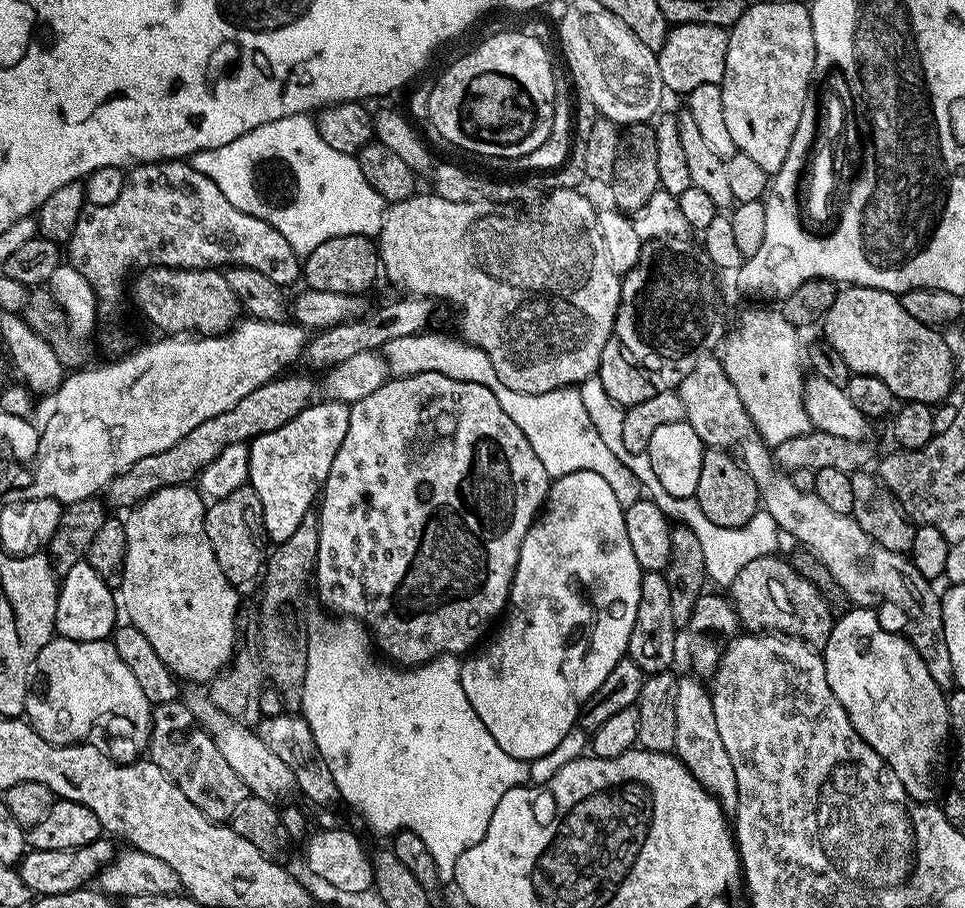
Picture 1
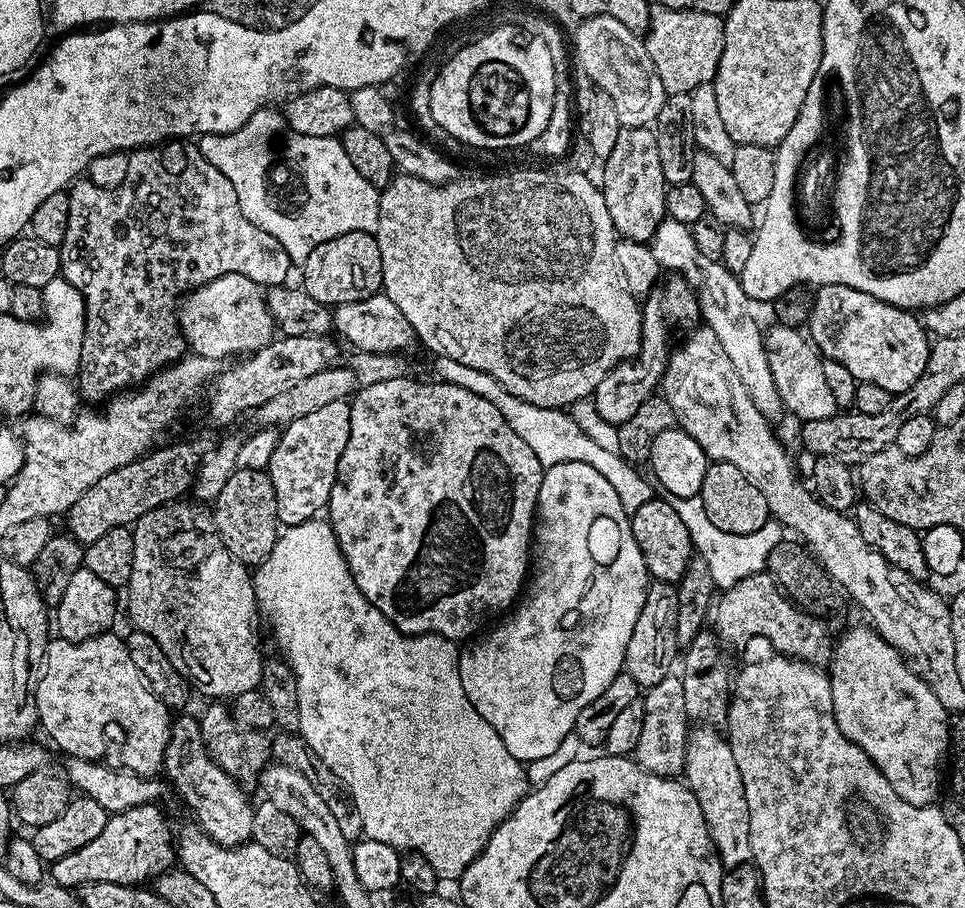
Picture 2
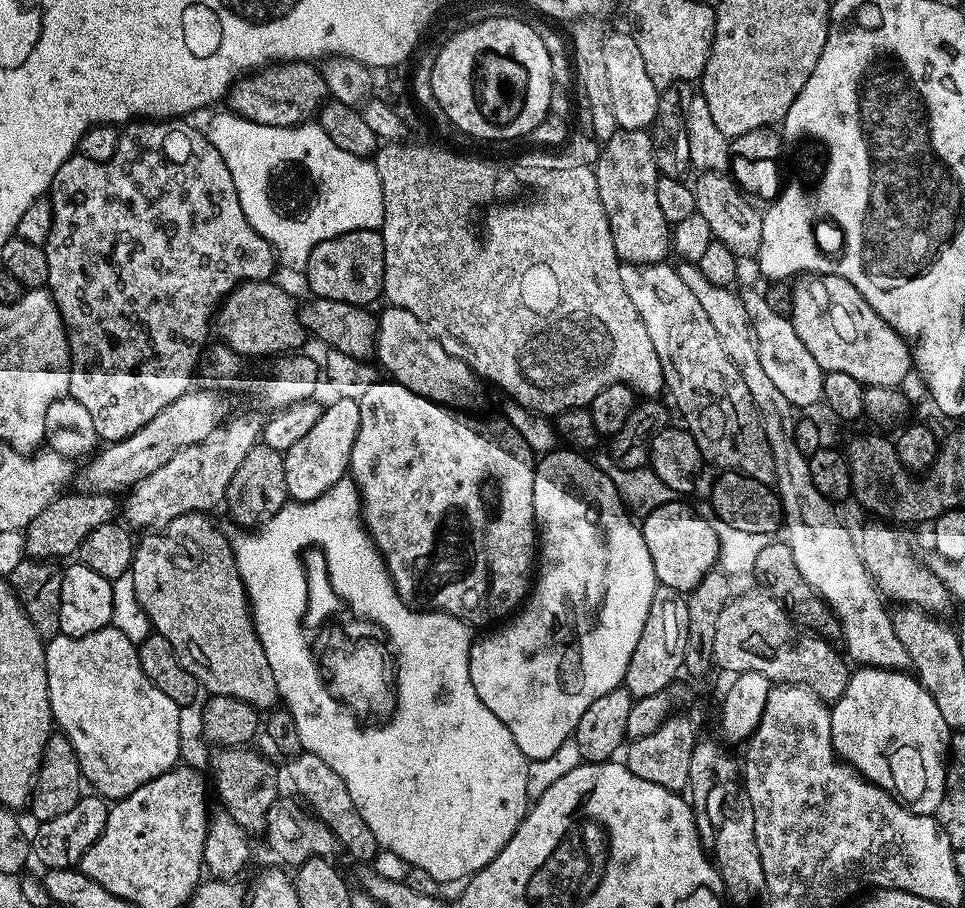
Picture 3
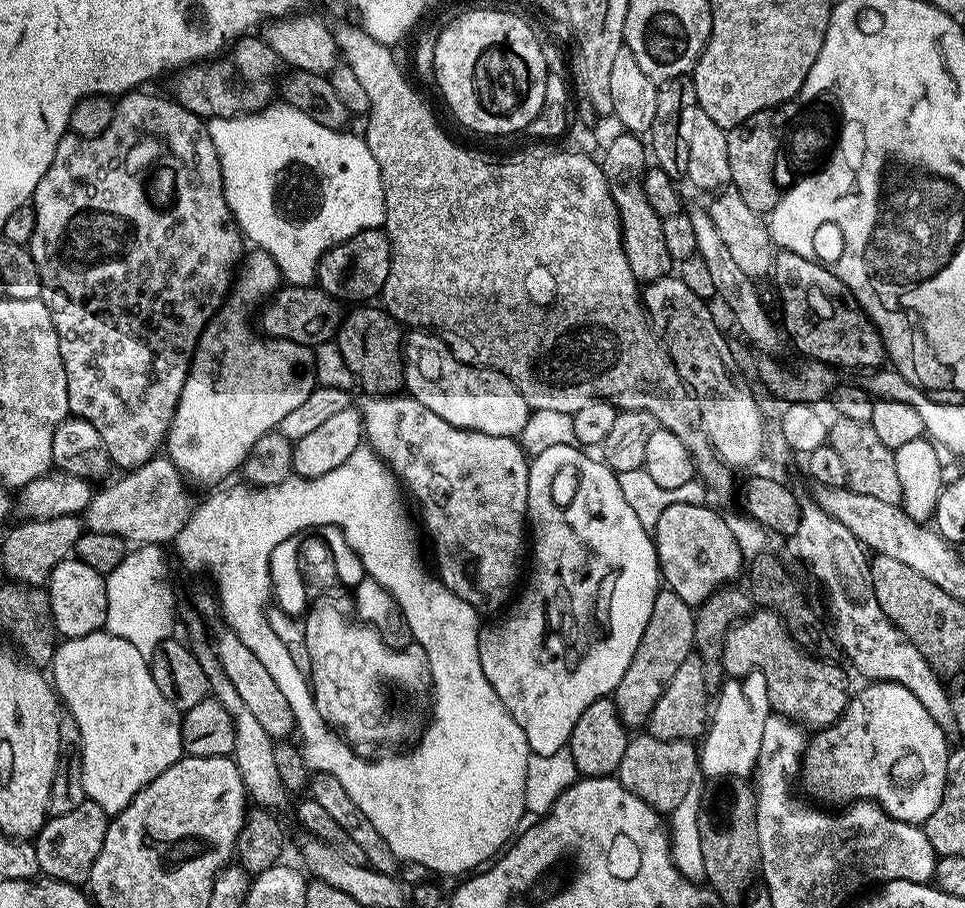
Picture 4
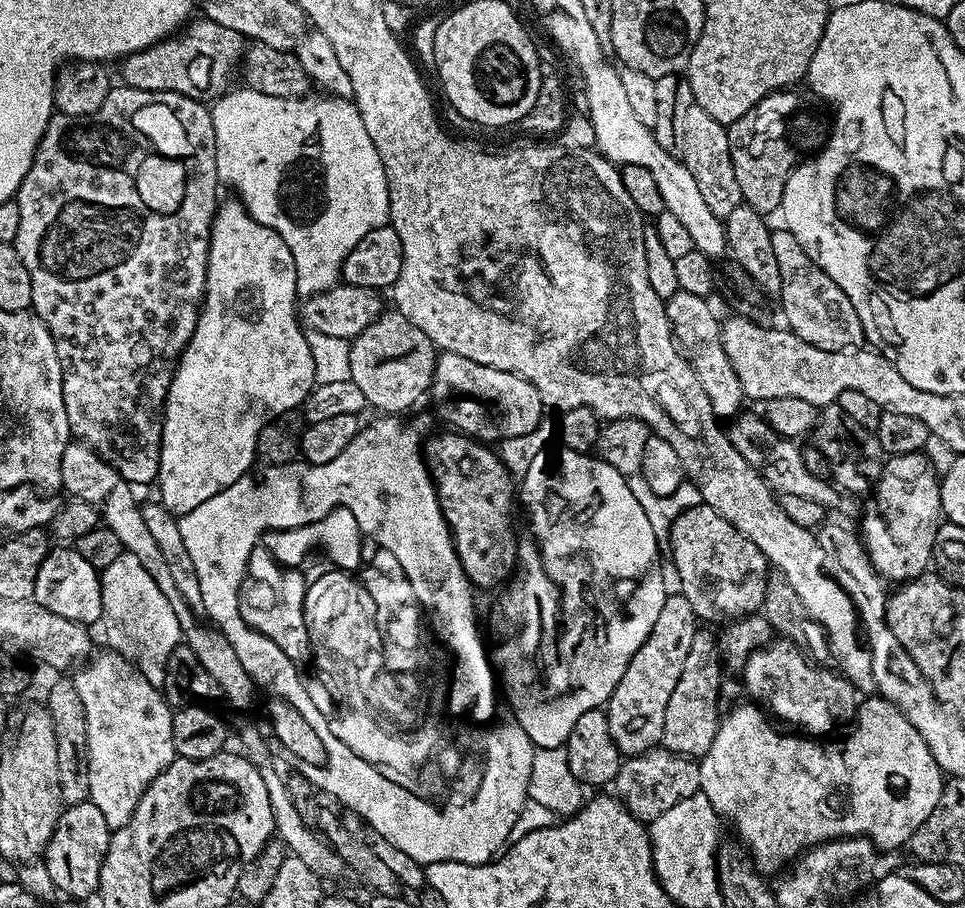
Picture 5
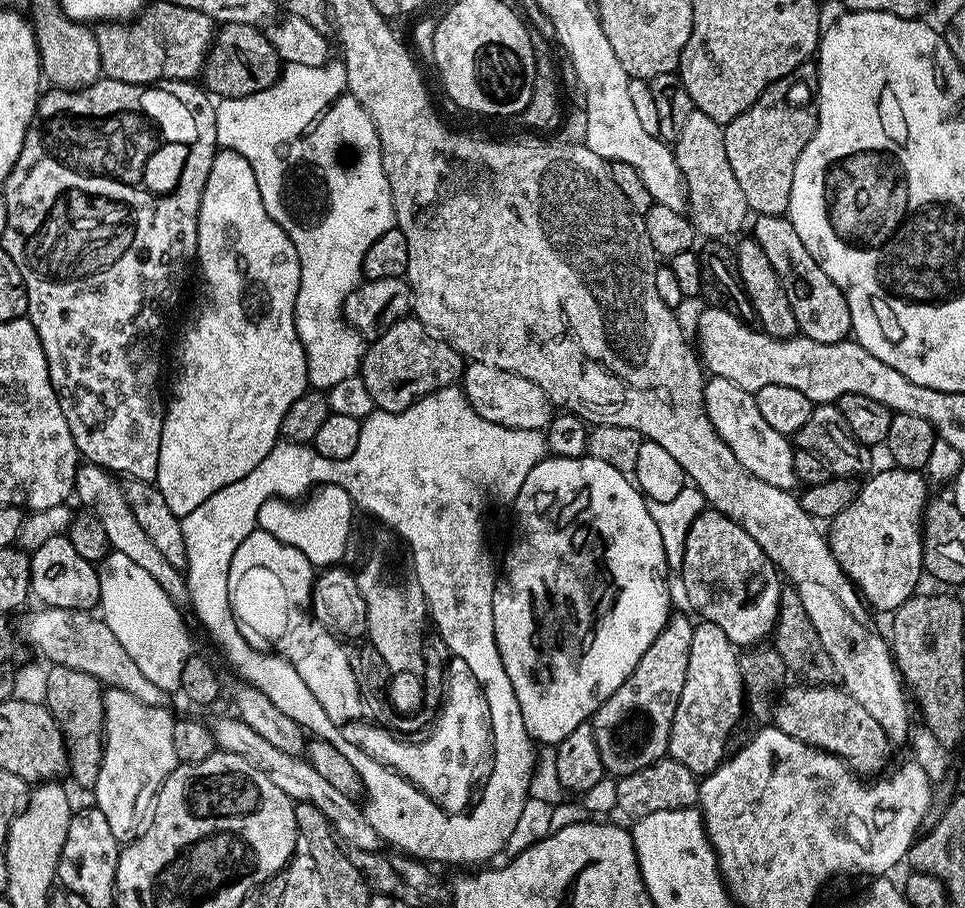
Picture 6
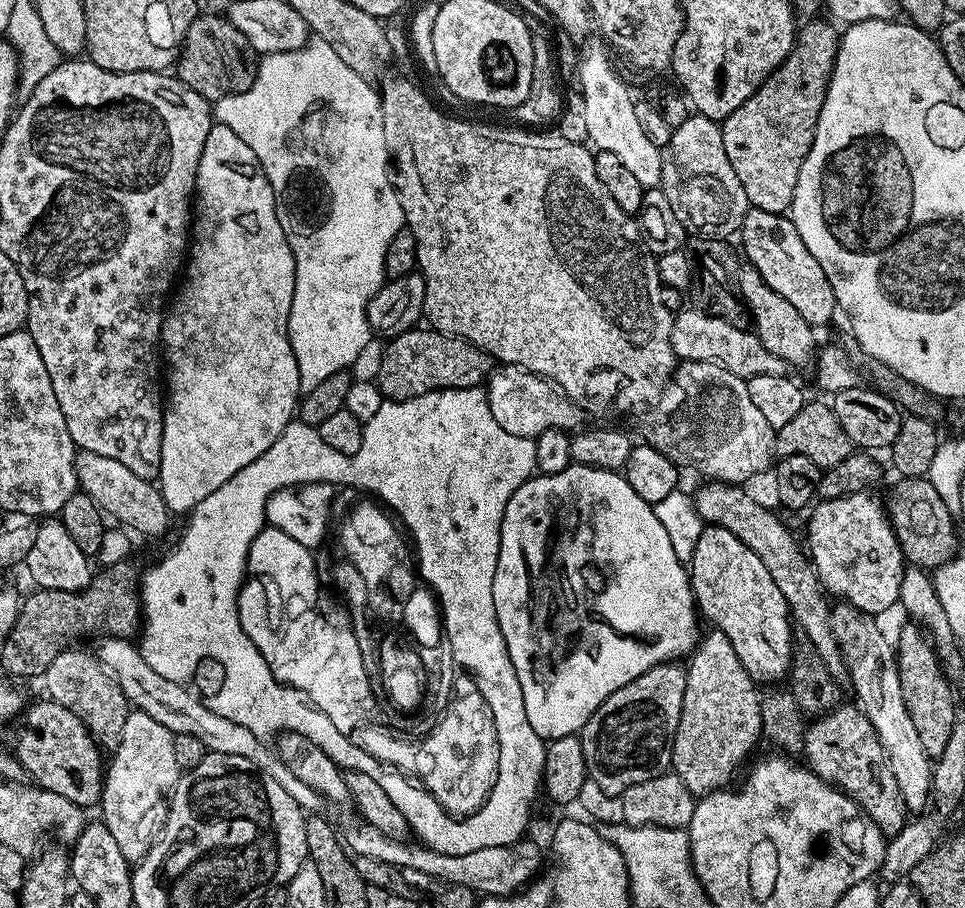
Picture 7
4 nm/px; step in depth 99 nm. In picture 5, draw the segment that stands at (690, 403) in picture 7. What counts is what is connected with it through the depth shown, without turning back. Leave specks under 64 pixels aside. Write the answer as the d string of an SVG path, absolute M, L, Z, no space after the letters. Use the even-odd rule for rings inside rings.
M745 411L737 415L731 421L732 428L727 429L730 442L754 470L760 472L760 476L769 484L772 491L777 494L794 494L798 498L810 498L810 502L818 502L825 510L832 510L840 504L842 492L835 483L818 478L806 470L806 462L802 462L802 451L795 439L780 436L768 425L765 417ZM745 415L745 416L744 416ZM833 484L833 485L832 485Z

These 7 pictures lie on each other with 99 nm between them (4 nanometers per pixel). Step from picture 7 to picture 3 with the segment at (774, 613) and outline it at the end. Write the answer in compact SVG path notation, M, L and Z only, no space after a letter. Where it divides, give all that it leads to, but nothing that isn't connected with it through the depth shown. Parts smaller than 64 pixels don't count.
M672 499L654 510L642 520L642 531L646 550L650 550L650 562L654 562L654 574L665 588L687 594L698 586L698 582L717 567L720 550L715 530L711 523L695 516L679 499Z

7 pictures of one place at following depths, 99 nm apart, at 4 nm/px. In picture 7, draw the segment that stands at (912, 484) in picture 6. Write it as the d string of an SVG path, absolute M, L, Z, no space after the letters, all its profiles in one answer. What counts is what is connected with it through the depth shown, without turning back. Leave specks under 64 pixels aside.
M871 491L855 492L833 500L820 500L811 509L813 512L808 520L806 550L810 555L811 567L829 595L836 595L837 599L846 601L860 612L877 617L899 603L906 561L888 518L885 501L872 495L876 494Z

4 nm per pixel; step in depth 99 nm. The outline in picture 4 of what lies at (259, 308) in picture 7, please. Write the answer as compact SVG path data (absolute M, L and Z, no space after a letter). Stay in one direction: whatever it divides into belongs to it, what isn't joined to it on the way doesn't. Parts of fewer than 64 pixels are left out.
M259 250L249 251L223 308L198 338L198 346L192 355L192 365L182 386L166 441L168 459L176 463L180 473L193 485L216 484L226 479L231 472L239 473L243 469L244 459L250 450L254 450L254 442L258 442L262 434L279 429L282 418L286 418L286 414L296 409L305 398L310 398L318 386L313 349L298 342L265 338L258 334L253 321L252 324L248 321L251 316L253 319L257 309L281 284L282 277L274 258Z

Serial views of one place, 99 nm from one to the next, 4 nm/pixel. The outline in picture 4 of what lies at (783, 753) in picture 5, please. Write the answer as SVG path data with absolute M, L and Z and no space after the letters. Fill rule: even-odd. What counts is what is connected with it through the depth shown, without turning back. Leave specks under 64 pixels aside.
M749 670L739 678L725 679L720 693L715 693L714 707L706 731L699 745L700 771L706 777L736 776L751 777L756 770L758 750L762 746L762 726L766 726L766 718L770 715L766 678L755 670ZM893 681L863 686L834 723L807 741L802 757L804 786L828 806L871 800L895 820L923 825L942 802L949 737L905 686Z

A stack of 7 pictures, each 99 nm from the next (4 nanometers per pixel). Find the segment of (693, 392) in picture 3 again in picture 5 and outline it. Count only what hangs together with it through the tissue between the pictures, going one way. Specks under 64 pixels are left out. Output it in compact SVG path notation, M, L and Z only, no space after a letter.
M678 291L666 301L664 313L668 316L672 334L680 351L688 359L688 365L694 370L694 374L698 374L698 382L702 382L706 398L710 398L714 414L717 418L732 418L741 411L740 403L745 403L744 387L724 349L720 337L721 321L716 320L708 303L705 297Z

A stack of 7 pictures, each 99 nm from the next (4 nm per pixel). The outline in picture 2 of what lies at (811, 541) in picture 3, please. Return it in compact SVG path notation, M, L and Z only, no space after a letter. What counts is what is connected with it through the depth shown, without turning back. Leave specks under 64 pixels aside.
M665 218L657 227L650 243L652 253L661 269L670 271L679 279L686 281L696 294L700 307L700 319L714 330L714 338L726 350L726 358L734 366L742 386L746 386L746 394L750 394L750 402L758 406L758 410L769 422L777 422L786 416L782 398L778 394L778 386L774 386L774 374L770 374L770 362L764 345L765 329L760 328L756 316L752 313L753 301L749 300L746 290L742 290L737 273L724 267L719 260L706 258L698 246L694 246L692 229L682 222L674 222Z

